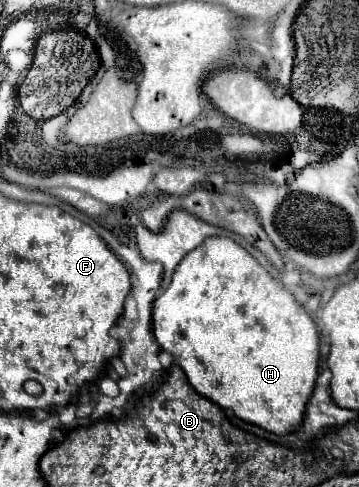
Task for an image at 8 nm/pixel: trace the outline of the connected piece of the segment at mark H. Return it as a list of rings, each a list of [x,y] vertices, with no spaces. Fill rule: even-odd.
[[[208,237],[200,247],[196,247],[192,253],[188,253],[184,257],[184,261],[180,263],[180,267],[176,269],[170,287],[154,301],[154,309],[152,309],[152,323],[156,321],[156,341],[158,345],[168,351],[176,363],[184,369],[190,385],[206,399],[210,399],[212,403],[216,403],[222,409],[232,411],[238,419],[254,423],[266,431],[272,431],[276,435],[284,435],[288,431],[292,431],[294,427],[300,425],[302,415],[304,415],[304,407],[306,401],[314,389],[314,381],[318,375],[318,357],[320,357],[320,347],[318,347],[318,331],[314,321],[310,319],[310,315],[306,313],[306,309],[294,299],[294,295],[278,281],[274,279],[242,245],[238,245],[234,239],[230,237]]]

